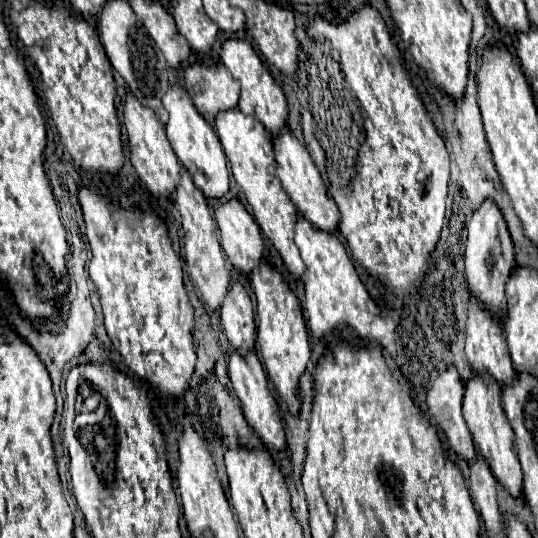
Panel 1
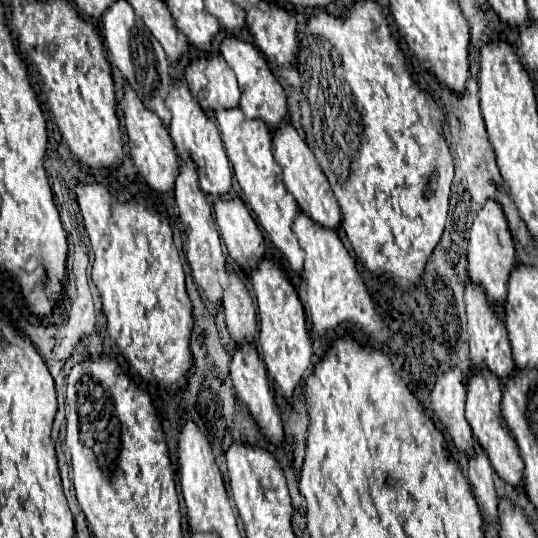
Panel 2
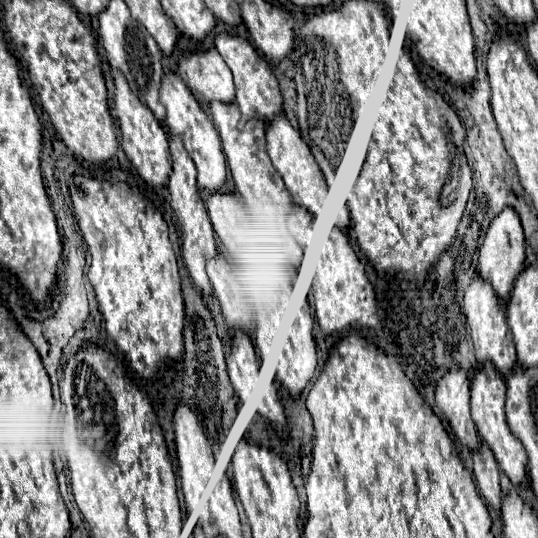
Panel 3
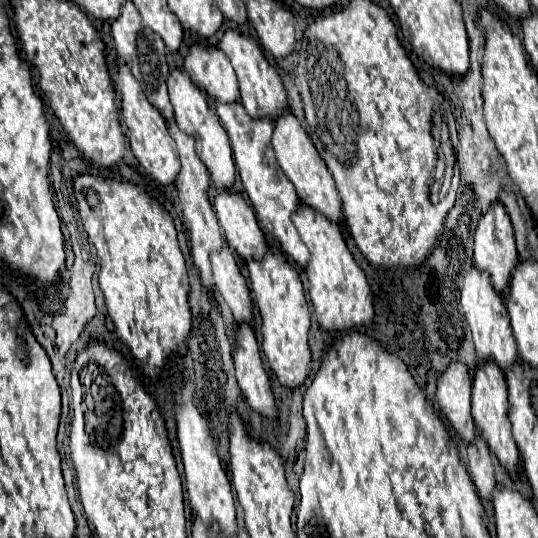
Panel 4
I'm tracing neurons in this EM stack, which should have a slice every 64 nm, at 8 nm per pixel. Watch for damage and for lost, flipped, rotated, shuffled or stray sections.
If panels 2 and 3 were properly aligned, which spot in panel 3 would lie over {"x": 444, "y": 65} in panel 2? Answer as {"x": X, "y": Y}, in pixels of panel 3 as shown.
{"x": 450, "y": 68}

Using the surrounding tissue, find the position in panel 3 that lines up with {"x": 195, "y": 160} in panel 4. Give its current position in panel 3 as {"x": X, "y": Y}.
{"x": 188, "y": 157}

